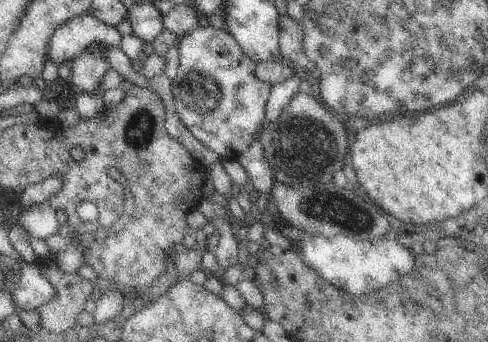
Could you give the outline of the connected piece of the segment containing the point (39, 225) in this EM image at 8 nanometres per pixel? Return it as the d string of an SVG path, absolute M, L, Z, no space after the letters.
M47 200L25 209L20 214L18 223L26 229L31 237L41 240L56 235L60 228L56 211Z

